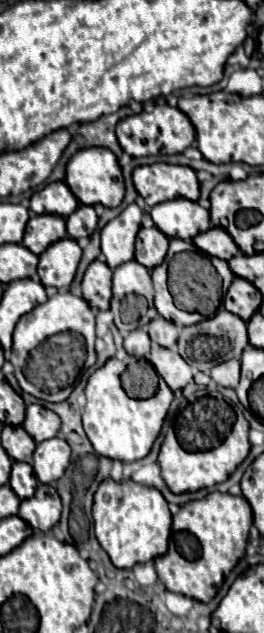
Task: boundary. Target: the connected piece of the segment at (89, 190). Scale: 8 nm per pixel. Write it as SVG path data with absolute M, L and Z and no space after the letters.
M82 148L78 150L66 166L66 184L74 192L74 196L88 206L102 204L108 208L114 208L124 198L124 178L120 164L114 156L114 152L108 152L108 148Z

